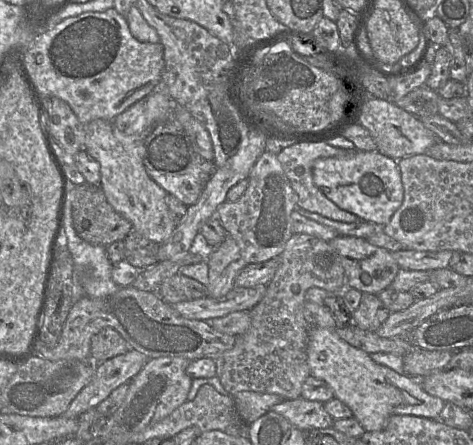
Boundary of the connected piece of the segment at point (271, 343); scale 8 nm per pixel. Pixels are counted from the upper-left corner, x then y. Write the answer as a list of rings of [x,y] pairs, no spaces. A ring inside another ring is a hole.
[[[293,234],[279,257],[280,265],[267,284],[264,297],[250,310],[250,328],[246,333],[236,336],[234,346],[215,359],[216,376],[230,396],[242,391],[252,391],[277,394],[285,400],[299,398],[302,385],[310,375],[307,352],[309,323],[304,317],[305,293],[311,287],[322,288],[329,293],[342,293],[346,289],[341,258],[325,240],[308,234]]]

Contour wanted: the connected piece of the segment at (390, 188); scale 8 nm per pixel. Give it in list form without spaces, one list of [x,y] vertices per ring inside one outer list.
[[[374,151],[353,152],[343,157],[318,158],[312,166],[314,184],[339,208],[361,220],[378,226],[386,225],[401,206],[404,198],[398,160]]]

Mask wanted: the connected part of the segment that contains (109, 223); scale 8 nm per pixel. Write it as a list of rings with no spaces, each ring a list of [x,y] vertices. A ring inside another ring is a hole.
[[[87,182],[81,185],[70,183],[66,200],[71,200],[73,226],[78,236],[92,245],[108,245],[124,240],[133,231],[132,224],[117,213],[108,203],[100,186]]]

